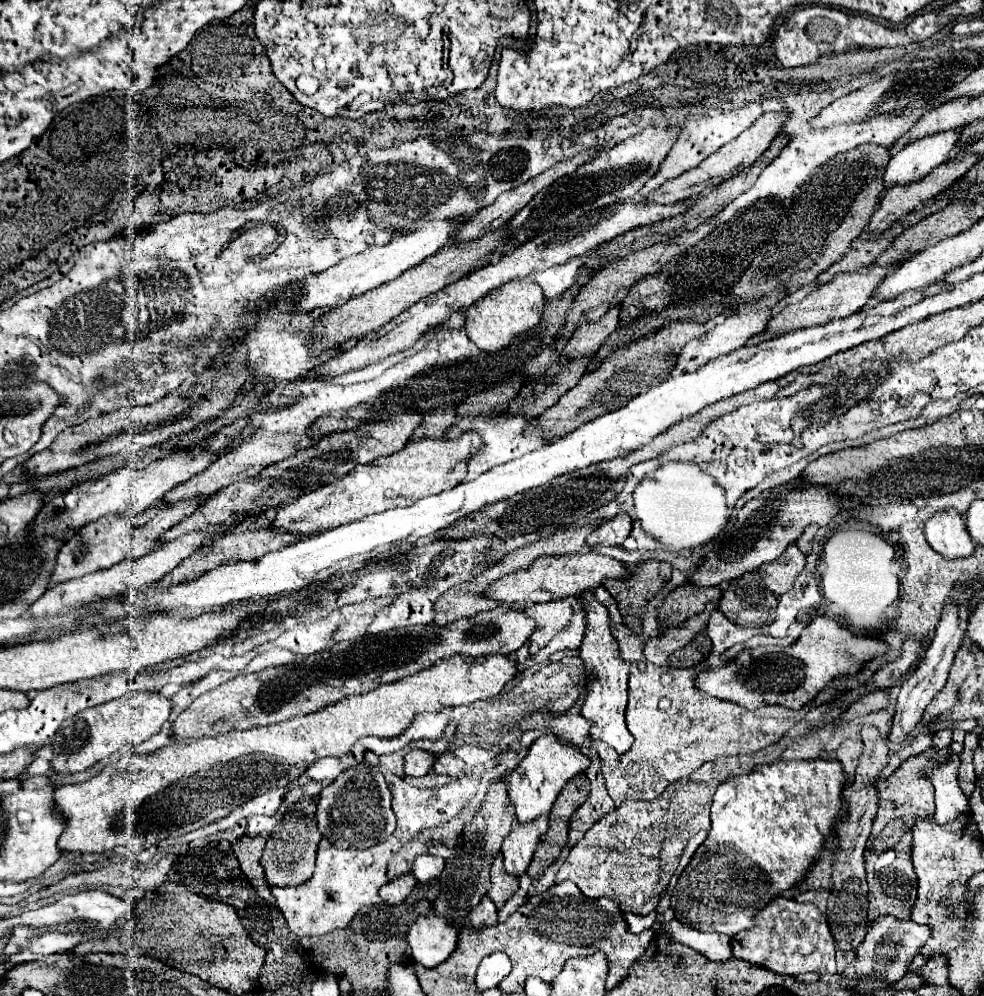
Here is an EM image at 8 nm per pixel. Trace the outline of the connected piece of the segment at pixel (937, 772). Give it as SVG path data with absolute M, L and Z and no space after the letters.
M952 760L948 764L936 762L934 768L926 772L926 778L936 788L936 812L934 812L934 818L940 824L952 822L952 818L960 816L968 806L966 796L960 792L960 786L956 784L956 766L958 766L956 760Z

